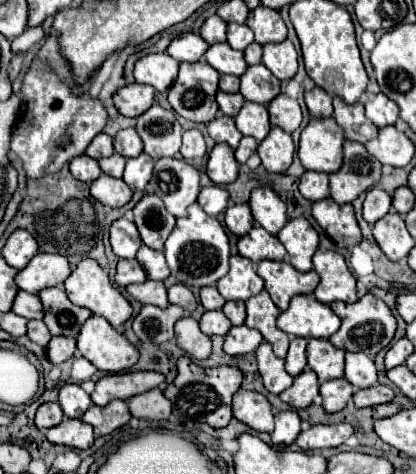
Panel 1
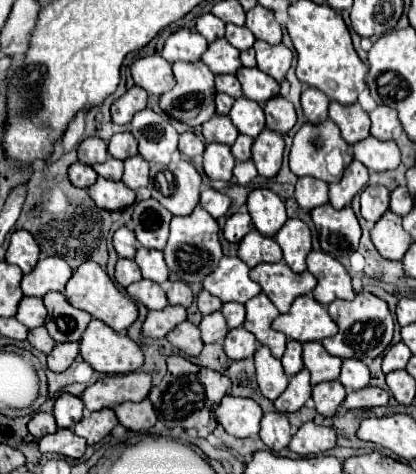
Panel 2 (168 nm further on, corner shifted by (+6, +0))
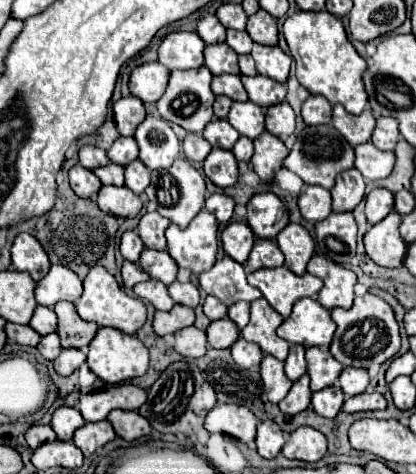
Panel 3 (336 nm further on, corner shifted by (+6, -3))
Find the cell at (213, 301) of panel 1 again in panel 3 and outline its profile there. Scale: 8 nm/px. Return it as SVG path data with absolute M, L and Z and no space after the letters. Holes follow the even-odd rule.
M207 296L205 304L203 304L203 312L209 320L221 320L221 318L227 316L227 306L221 300L217 300L213 296Z

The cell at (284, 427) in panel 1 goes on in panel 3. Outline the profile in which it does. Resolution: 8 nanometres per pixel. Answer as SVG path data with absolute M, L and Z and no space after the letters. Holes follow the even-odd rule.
M265 420L257 426L255 444L257 444L257 452L263 458L275 458L285 444L285 434L273 420Z

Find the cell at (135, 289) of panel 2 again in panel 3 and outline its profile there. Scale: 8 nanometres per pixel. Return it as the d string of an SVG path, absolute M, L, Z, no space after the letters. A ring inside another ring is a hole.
M147 280L147 282L141 282L133 288L135 296L141 298L141 300L147 300L151 302L157 310L171 310L173 308L173 300L167 292L167 286L163 282L157 282L157 280Z

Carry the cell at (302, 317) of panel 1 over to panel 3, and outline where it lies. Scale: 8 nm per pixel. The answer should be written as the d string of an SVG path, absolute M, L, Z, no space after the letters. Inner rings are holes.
M301 298L293 306L289 318L277 328L277 336L287 340L289 344L301 344L305 348L311 346L329 346L335 332L335 322L327 308L323 308L313 298Z

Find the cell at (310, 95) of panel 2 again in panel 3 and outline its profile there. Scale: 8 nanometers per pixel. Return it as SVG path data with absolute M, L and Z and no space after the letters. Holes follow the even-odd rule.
M309 96L303 106L301 114L305 124L315 126L315 124L329 124L331 122L331 104L323 96Z

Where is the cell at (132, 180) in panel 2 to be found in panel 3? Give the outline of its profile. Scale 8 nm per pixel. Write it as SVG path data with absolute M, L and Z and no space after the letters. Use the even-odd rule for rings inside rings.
M135 160L125 166L125 186L135 194L141 194L149 186L149 180L151 170L145 164L141 164L141 160Z

